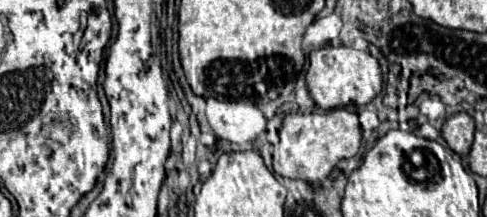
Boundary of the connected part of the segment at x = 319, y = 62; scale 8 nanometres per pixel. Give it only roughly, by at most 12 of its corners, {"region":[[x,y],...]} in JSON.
{"region":[[368,51],[310,53],[306,85],[320,109],[362,107],[382,89]]}

